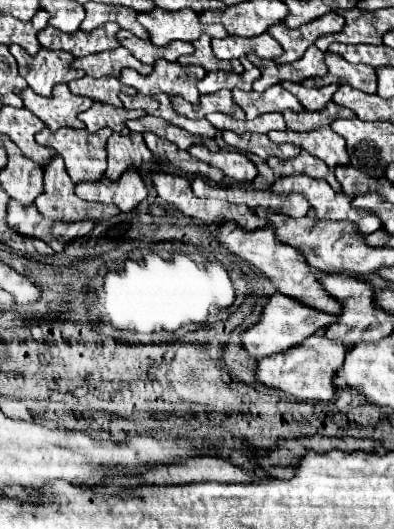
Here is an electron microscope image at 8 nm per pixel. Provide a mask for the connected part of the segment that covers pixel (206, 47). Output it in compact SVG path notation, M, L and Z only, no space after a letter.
M201 35L197 41L193 41L193 47L195 47L195 53L181 57L179 63L183 63L183 65L199 65L205 71L217 71L217 69L235 71L235 73L241 71L241 63L239 61L221 61L221 59L217 59L213 55L211 37L209 35Z

